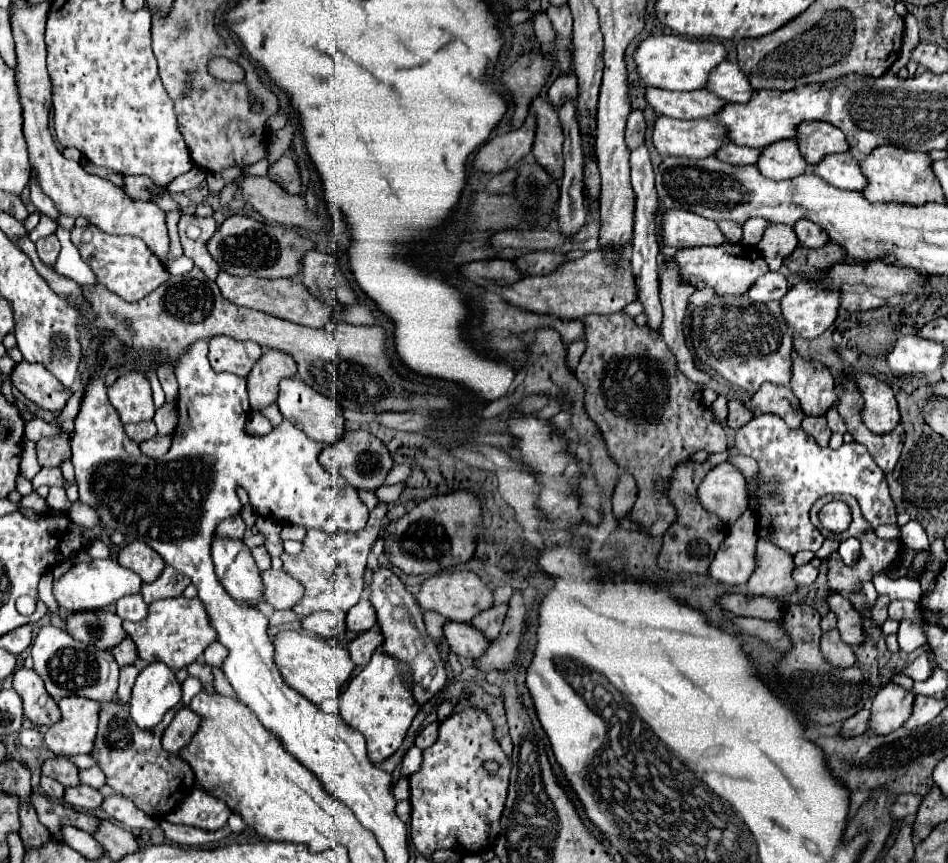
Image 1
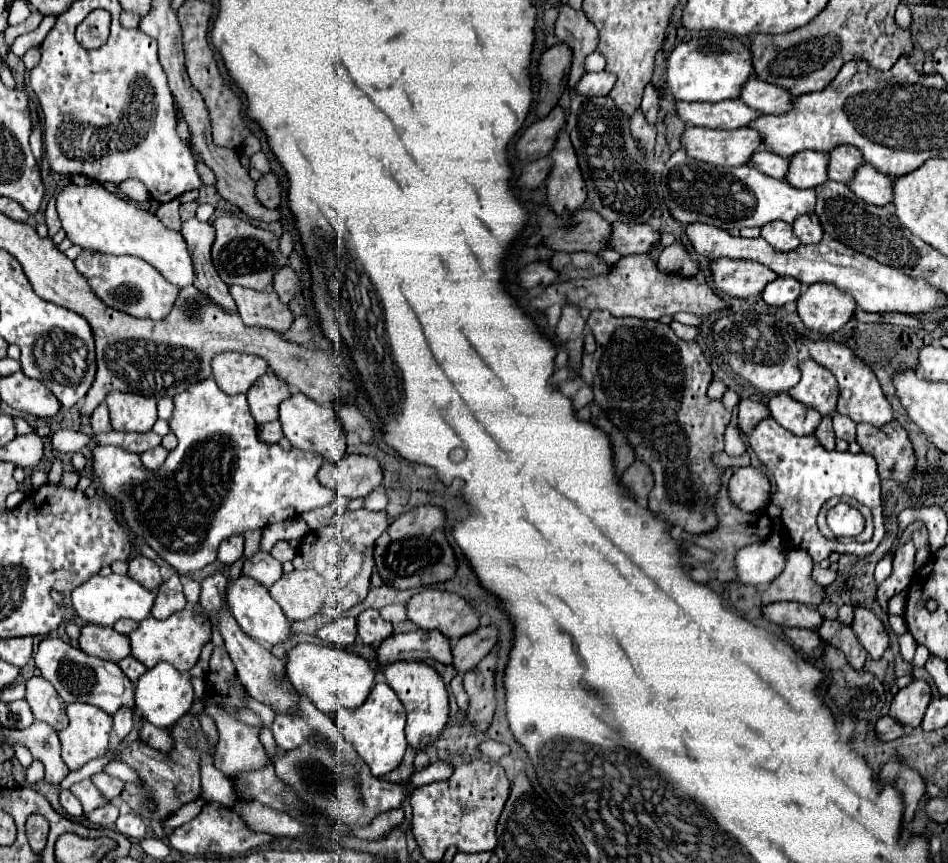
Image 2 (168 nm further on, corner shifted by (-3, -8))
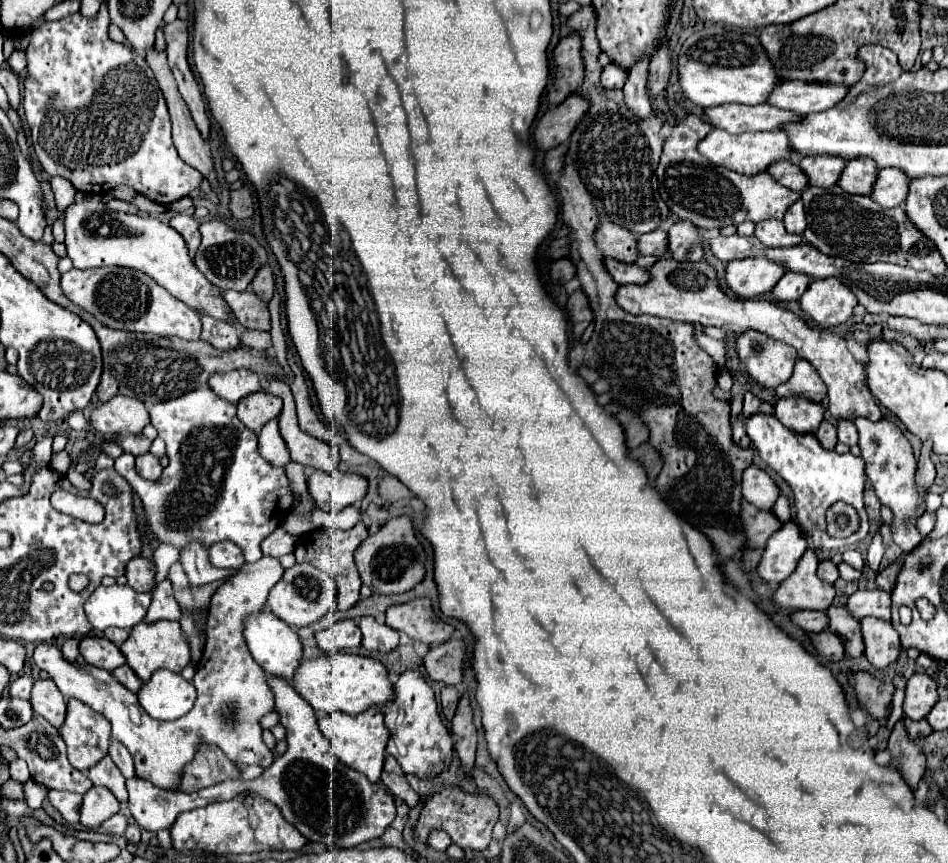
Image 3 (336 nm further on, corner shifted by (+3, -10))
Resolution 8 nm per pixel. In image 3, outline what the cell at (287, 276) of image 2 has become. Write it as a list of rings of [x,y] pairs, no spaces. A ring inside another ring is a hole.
[[[268,265],[258,271],[258,275],[252,281],[252,287],[254,287],[254,293],[260,299],[264,299],[264,301],[270,301],[272,299],[276,285],[274,285],[274,275],[270,273],[270,267]]]

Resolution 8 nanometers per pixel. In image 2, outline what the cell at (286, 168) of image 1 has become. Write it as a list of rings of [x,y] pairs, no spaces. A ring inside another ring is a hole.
[[[266,173],[256,181],[256,199],[266,209],[276,209],[280,205],[280,183],[274,173]]]

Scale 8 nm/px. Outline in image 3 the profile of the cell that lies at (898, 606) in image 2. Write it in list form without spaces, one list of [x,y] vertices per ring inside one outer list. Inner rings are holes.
[[[874,589],[874,591],[856,591],[848,597],[848,611],[852,617],[862,619],[866,615],[880,617],[890,621],[890,593]]]

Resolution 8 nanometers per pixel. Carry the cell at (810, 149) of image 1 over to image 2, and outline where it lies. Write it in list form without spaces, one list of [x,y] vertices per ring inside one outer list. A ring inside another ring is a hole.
[[[840,145],[830,153],[828,179],[838,183],[848,183],[856,175],[856,169],[864,163],[862,153],[852,145]]]

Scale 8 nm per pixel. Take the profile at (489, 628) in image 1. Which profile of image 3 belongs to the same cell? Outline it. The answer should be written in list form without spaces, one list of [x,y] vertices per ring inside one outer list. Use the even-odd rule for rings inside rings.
[[[450,639],[442,645],[430,647],[428,655],[424,657],[424,665],[434,681],[444,681],[446,685],[460,685],[464,679],[464,659],[466,643]]]

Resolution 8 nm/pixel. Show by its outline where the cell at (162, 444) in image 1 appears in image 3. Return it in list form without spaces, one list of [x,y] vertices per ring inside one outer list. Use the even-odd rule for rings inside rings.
[[[144,453],[144,455],[138,455],[138,457],[136,457],[136,471],[138,471],[144,479],[154,481],[154,479],[160,477],[162,465],[160,465],[160,461],[158,461],[156,455]]]

